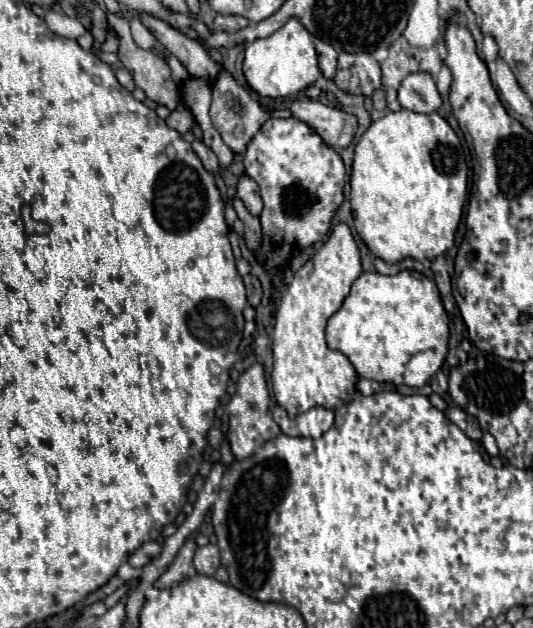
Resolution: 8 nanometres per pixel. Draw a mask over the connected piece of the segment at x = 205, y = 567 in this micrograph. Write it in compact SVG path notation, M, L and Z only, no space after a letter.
M207 544L207 546L197 548L195 558L193 558L193 564L195 564L195 568L197 568L199 574L213 576L215 570L219 568L219 548L213 546L213 544Z

